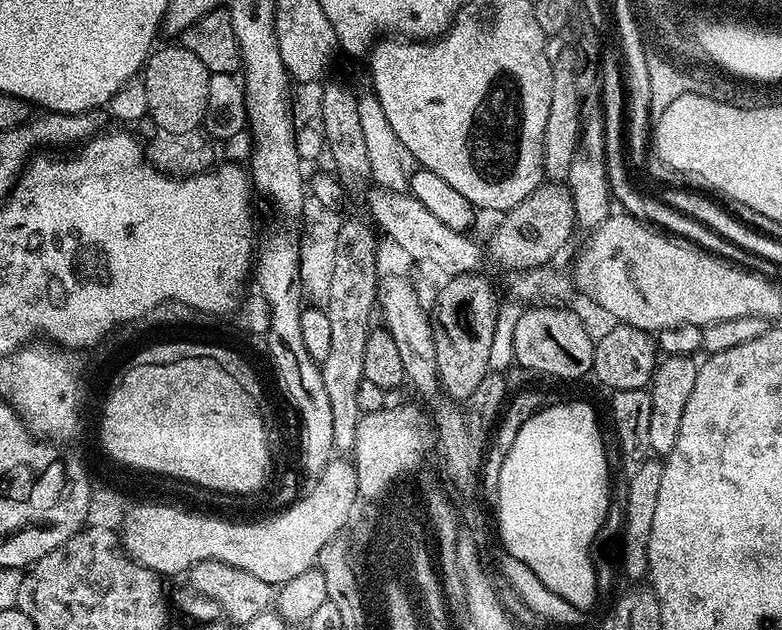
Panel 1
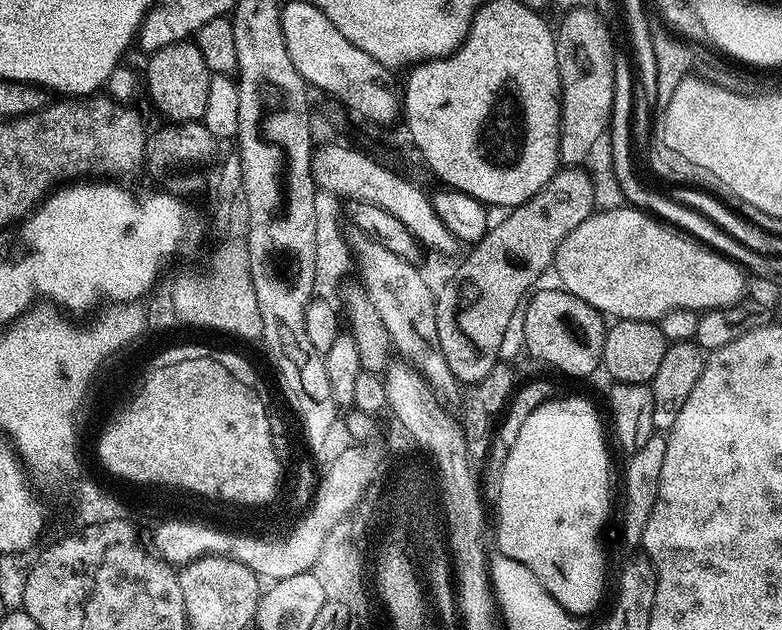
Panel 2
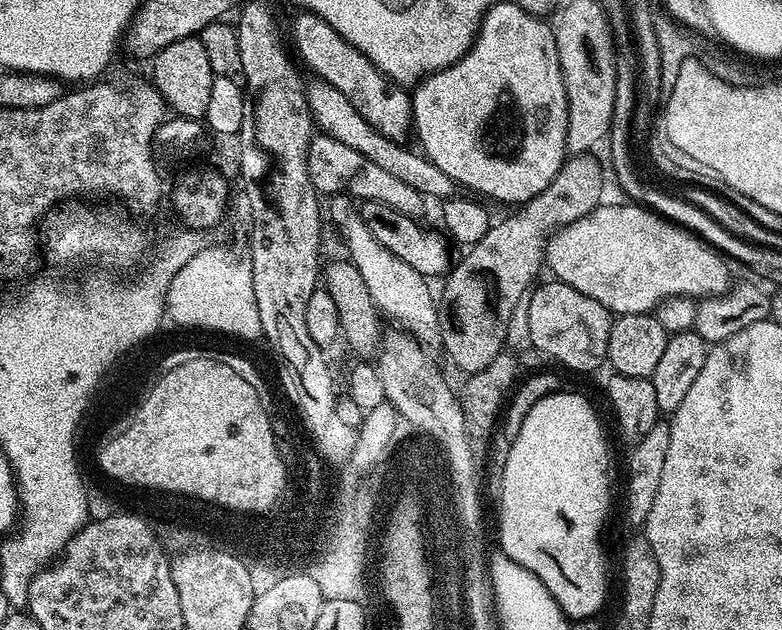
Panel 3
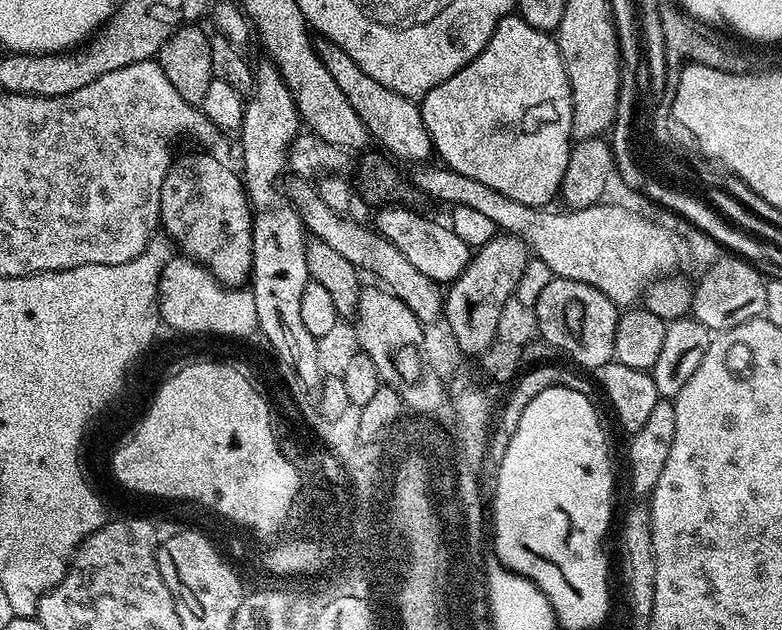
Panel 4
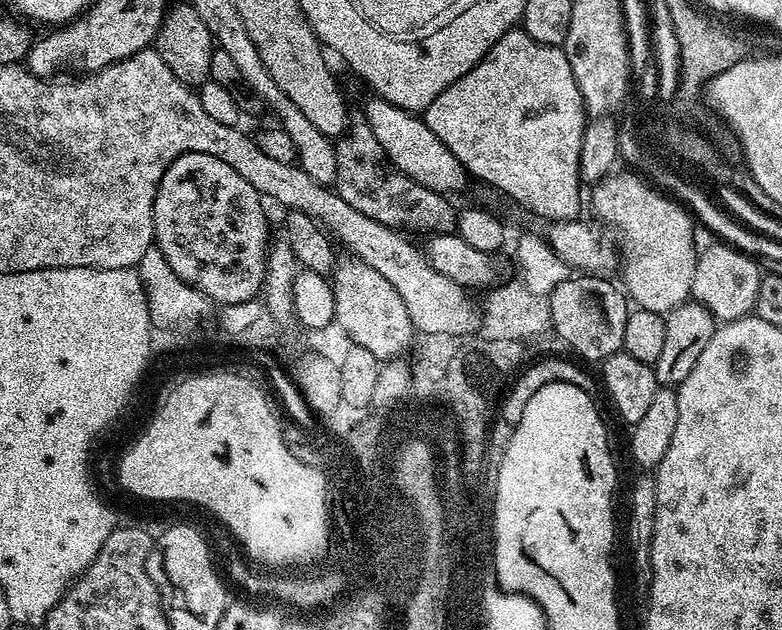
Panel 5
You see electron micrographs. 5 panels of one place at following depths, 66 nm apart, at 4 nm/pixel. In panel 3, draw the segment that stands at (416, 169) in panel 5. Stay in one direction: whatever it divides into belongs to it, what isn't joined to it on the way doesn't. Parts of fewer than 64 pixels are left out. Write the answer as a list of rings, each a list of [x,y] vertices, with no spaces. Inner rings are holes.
[[[303,10],[295,13],[292,20],[292,40],[296,43],[295,55],[300,55],[299,63],[312,71],[311,75],[317,80],[324,80],[334,90],[342,90],[346,98],[350,98],[350,106],[376,131],[393,142],[407,141],[407,136],[413,131],[412,126],[412,97],[401,85],[389,80],[384,73],[359,52],[330,22],[318,18],[318,14]]]

